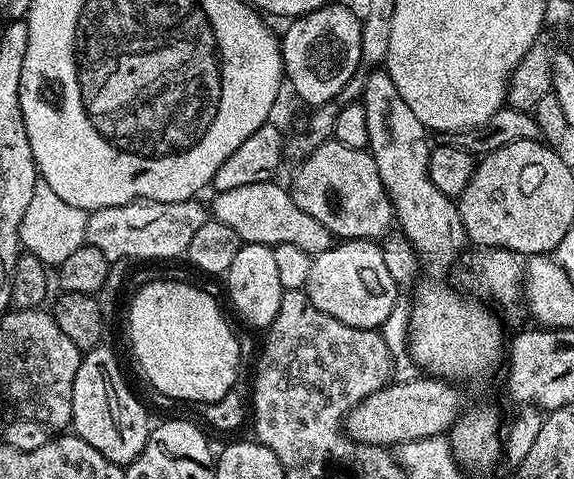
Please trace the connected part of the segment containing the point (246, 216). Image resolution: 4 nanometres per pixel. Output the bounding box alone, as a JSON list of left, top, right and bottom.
[210,180,334,256]

